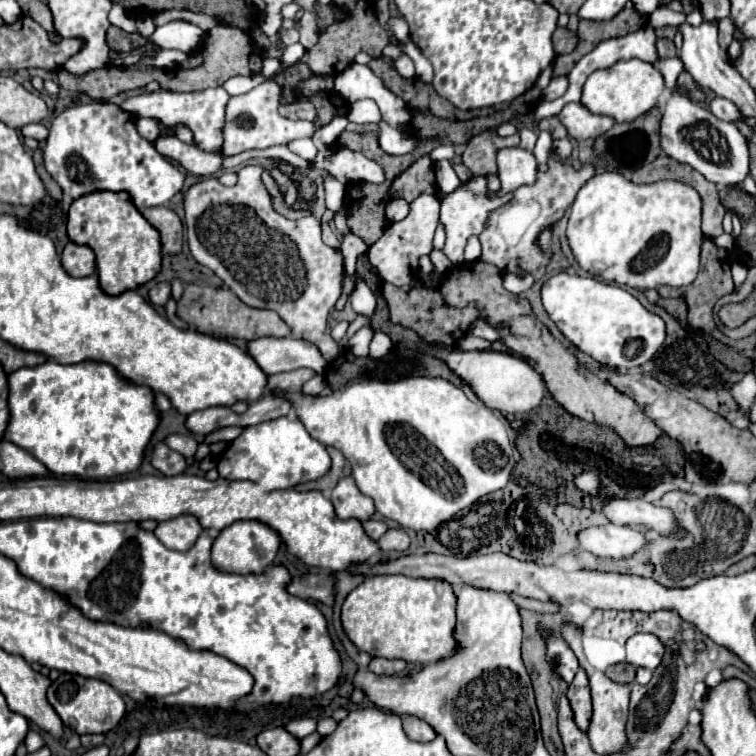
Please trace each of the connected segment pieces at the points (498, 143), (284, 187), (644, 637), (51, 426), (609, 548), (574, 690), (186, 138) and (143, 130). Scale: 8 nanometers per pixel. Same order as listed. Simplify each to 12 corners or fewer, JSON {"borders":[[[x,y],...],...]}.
{"borders":[[[497,132],[473,136],[463,152],[463,164],[473,176],[497,172],[501,148],[519,144],[519,136]],[[273,168],[271,174],[277,182],[285,206],[297,202],[297,184],[289,176]],[[653,634],[627,640],[627,662],[655,670],[665,654]],[[105,362],[9,374],[3,438],[55,476],[141,466],[153,392]],[[603,524],[581,530],[581,550],[625,558],[645,544],[645,534]],[[585,670],[575,674],[567,698],[577,728],[587,730],[591,696]],[[157,121],[162,136],[176,136],[187,144],[195,145],[188,128],[168,129]],[[137,118],[137,132],[147,140],[159,138],[153,118]]]}

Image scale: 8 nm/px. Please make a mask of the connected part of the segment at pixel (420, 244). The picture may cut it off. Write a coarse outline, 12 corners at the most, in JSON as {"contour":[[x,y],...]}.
{"contour":[[421,194],[369,248],[383,282],[415,282],[431,254],[439,200]]}

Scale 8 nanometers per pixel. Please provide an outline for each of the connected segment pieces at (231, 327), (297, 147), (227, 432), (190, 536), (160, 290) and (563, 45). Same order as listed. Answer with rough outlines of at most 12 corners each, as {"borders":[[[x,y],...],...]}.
{"borders":[[[187,284],[177,316],[201,334],[285,338],[273,310],[231,290]],[[311,138],[289,142],[289,150],[309,162],[317,148]],[[243,428],[215,430],[205,436],[203,444],[233,442]],[[195,516],[159,522],[155,536],[189,550],[203,532]],[[159,282],[149,290],[149,302],[165,306],[171,296],[169,282]],[[567,28],[553,32],[553,46],[557,54],[573,52],[577,34]]]}

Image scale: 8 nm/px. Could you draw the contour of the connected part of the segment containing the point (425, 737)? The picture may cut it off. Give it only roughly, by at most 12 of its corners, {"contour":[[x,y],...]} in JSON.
{"contour":[[405,716],[403,728],[411,740],[429,742],[437,736],[425,720]]}

